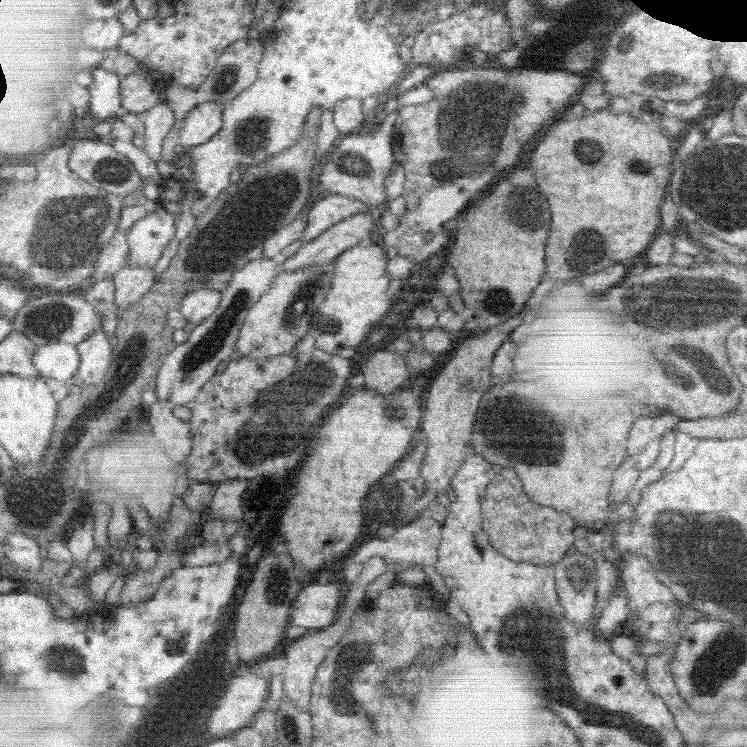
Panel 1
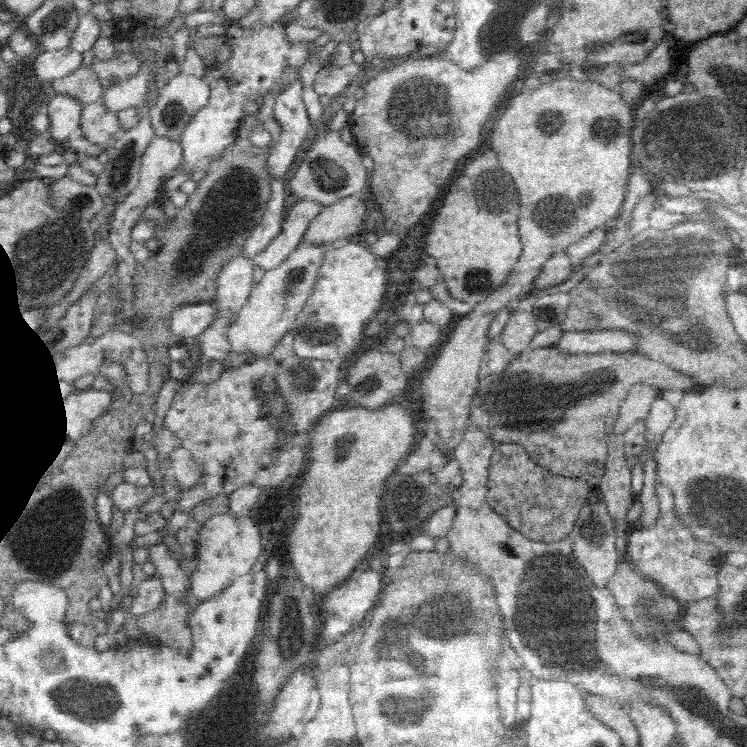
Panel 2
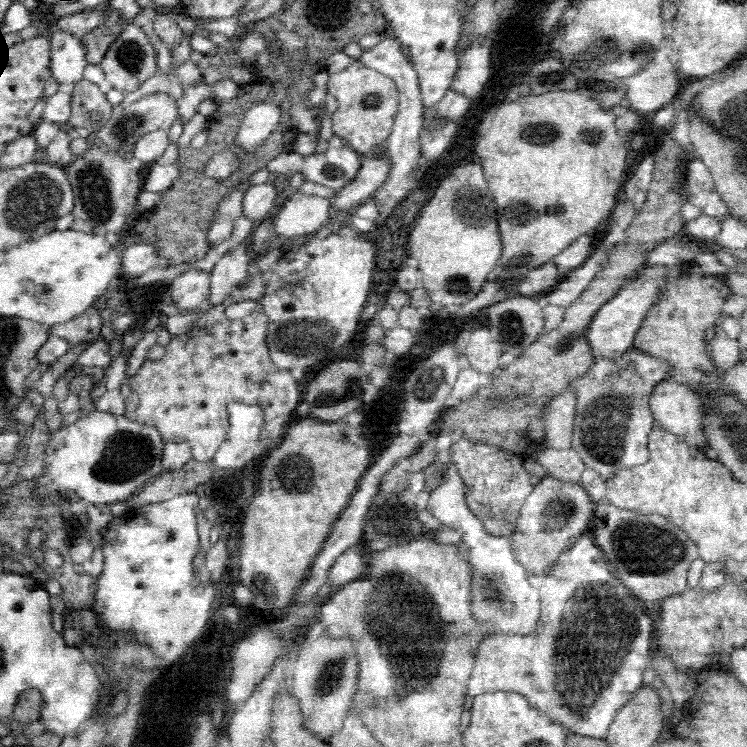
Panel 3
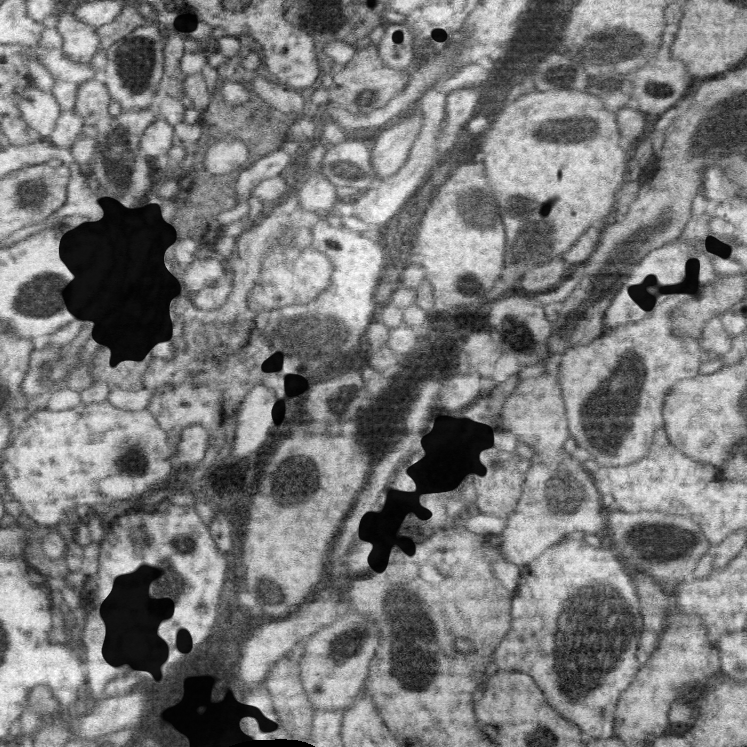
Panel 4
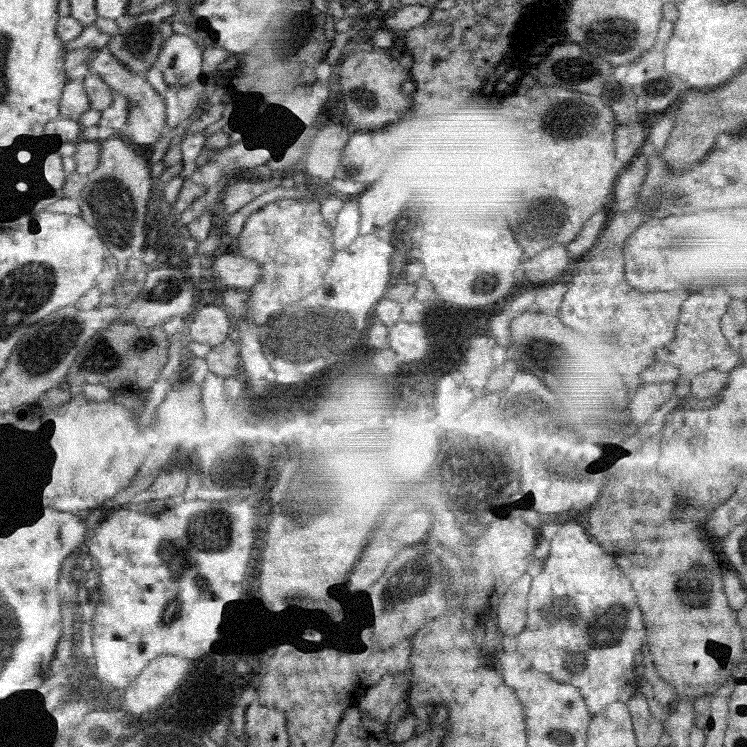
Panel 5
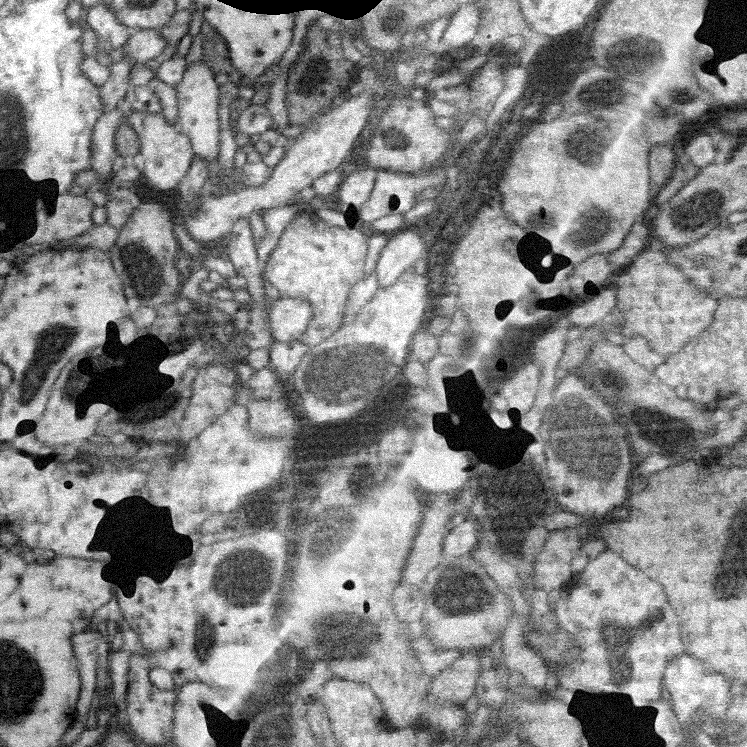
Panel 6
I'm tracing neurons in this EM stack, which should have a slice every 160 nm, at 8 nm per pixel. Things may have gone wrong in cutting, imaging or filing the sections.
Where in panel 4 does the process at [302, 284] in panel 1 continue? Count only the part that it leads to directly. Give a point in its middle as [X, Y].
[319, 194]

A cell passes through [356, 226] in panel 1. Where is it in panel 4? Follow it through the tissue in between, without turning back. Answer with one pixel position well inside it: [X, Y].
[394, 146]

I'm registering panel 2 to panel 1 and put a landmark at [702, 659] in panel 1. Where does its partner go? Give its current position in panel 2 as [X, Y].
[727, 613]

